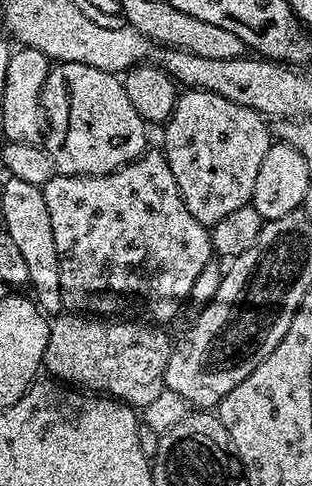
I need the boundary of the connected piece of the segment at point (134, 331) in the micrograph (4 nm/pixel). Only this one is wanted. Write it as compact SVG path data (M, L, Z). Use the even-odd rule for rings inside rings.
M76 311L54 316L49 326L44 372L62 383L112 397L126 405L143 407L152 403L159 391L166 389L165 372L173 345L161 330L164 328L129 320L133 319L102 319Z

